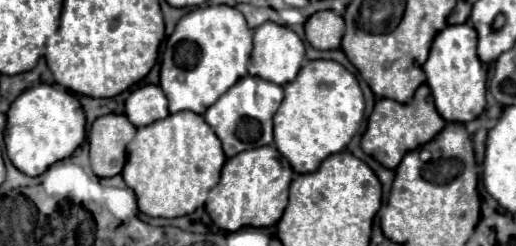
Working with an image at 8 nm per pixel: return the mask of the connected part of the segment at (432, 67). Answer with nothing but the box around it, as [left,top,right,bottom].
[423,23,487,123]

